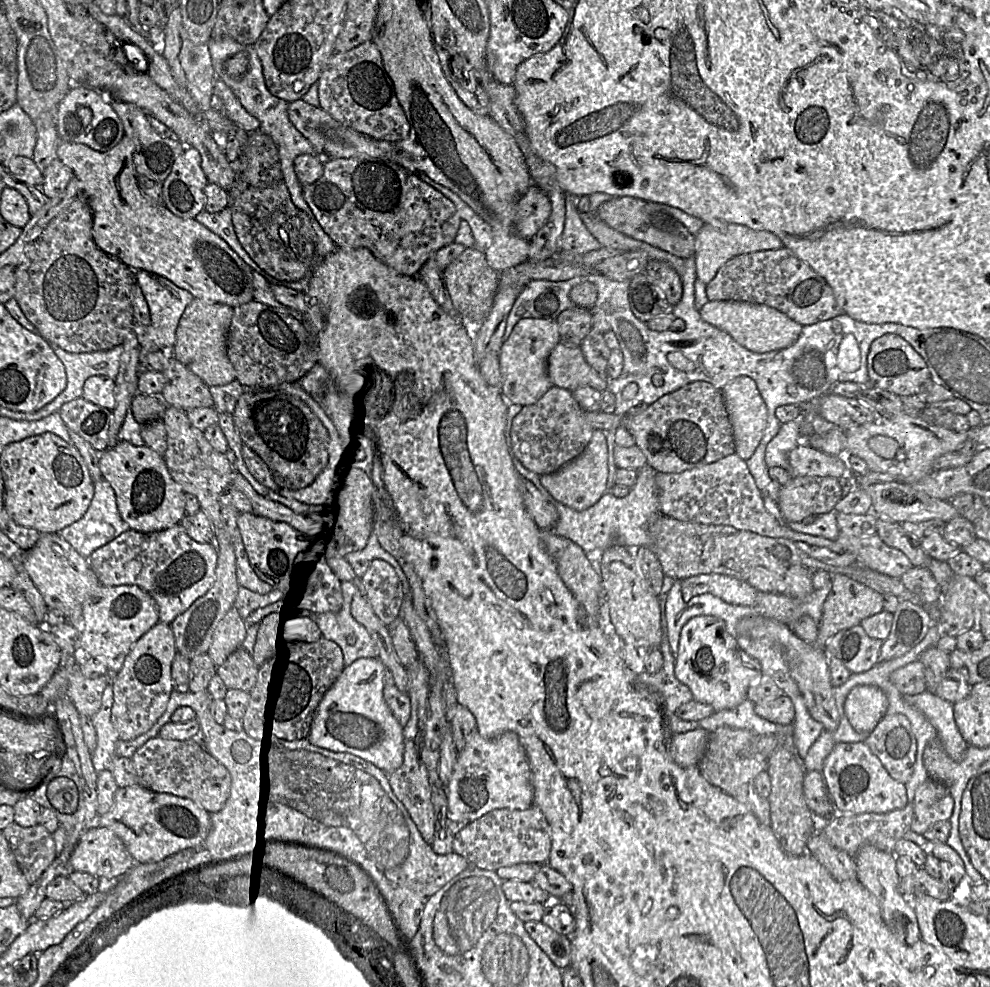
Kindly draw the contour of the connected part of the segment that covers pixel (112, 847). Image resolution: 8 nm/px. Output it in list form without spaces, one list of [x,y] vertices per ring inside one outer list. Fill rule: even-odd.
[[[88,827],[69,859],[69,870],[91,874],[102,881],[115,881],[135,864],[122,840],[109,828]]]

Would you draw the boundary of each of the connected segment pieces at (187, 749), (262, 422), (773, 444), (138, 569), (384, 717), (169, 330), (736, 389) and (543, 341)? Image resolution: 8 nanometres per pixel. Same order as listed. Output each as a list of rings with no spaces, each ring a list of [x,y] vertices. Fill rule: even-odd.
[[[156,736],[139,747],[131,759],[137,784],[155,792],[188,798],[210,814],[221,810],[229,796],[231,777],[228,770],[194,739],[174,740]]]
[[[278,391],[243,393],[232,417],[243,444],[264,461],[280,487],[305,488],[327,466],[329,433],[301,400]]]
[[[803,415],[798,419],[781,424],[779,432],[766,447],[766,465],[769,468],[781,467],[789,471],[789,453],[802,442],[804,442]]]
[[[177,524],[150,533],[129,529],[93,551],[88,562],[100,585],[136,585],[147,592],[157,605],[159,622],[170,625],[212,587],[217,552],[212,543],[196,542]]]
[[[360,658],[345,666],[323,696],[311,723],[311,744],[334,752],[353,754],[387,774],[403,763],[403,726],[387,706],[384,697],[385,665],[375,658]]]
[[[145,270],[135,271],[135,278],[149,307],[150,323],[135,324],[134,333],[140,346],[140,361],[147,353],[163,350],[171,351],[176,341],[176,330],[185,308],[193,301],[194,296],[179,288],[168,279]]]
[[[747,376],[734,378],[721,392],[733,428],[735,454],[747,461],[763,438],[767,406],[755,381]]]
[[[527,318],[515,325],[498,354],[502,378],[500,393],[508,404],[531,405],[553,386],[547,372],[547,360],[560,341],[555,319]]]

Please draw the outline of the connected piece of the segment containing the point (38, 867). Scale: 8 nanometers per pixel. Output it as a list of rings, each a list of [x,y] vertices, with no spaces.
[[[15,822],[2,829],[2,832],[20,870],[31,885],[56,857],[52,833],[40,824],[21,827]]]

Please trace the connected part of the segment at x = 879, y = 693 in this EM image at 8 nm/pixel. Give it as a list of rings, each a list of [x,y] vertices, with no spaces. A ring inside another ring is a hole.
[[[854,687],[844,703],[844,713],[858,733],[870,734],[885,716],[888,708],[886,694],[878,687]]]

